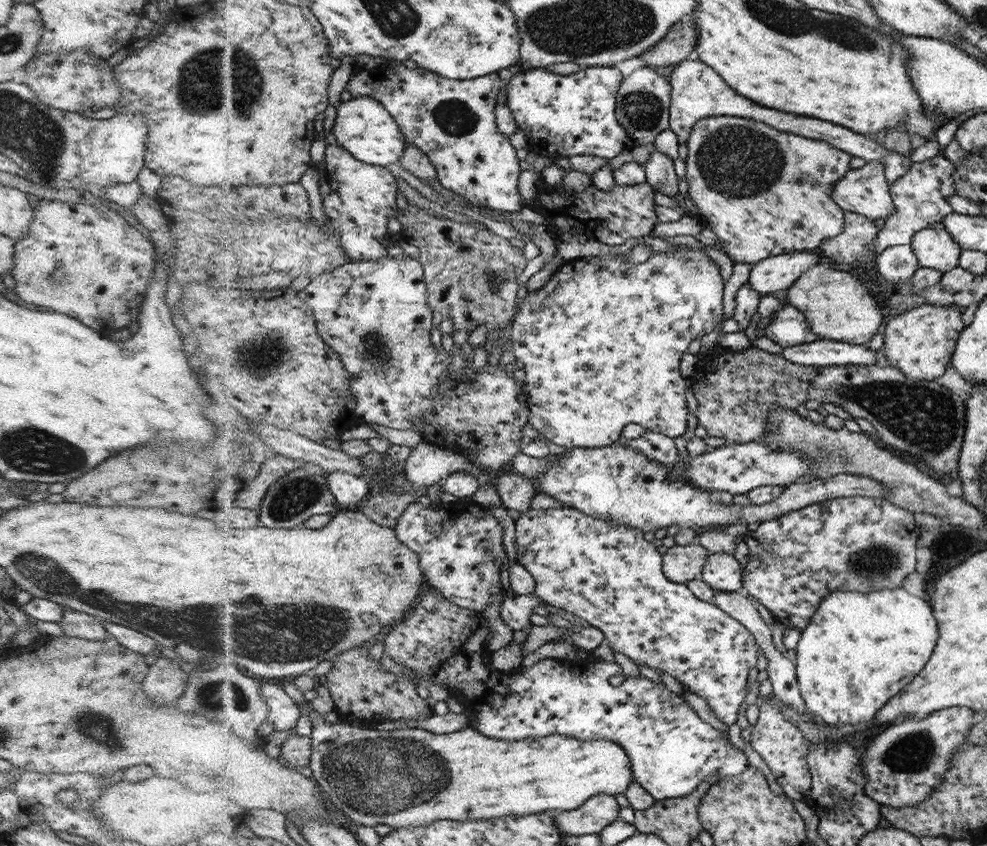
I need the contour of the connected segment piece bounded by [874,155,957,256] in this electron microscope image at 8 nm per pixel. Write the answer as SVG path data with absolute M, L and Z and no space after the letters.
M943 155L935 156L924 162L912 162L906 174L890 184L896 212L886 217L882 230L876 235L874 251L876 256L890 246L911 245L911 239L915 232L919 232L933 226L936 222L942 222L950 213L954 212L948 198L957 194L954 170L956 166Z

